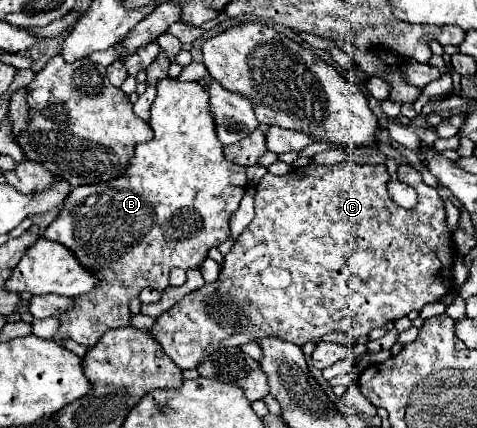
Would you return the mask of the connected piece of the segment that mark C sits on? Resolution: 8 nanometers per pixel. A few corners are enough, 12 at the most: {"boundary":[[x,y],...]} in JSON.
{"boundary":[[267,173],[227,267],[159,315],[181,369],[365,337],[455,289],[439,193]]}

